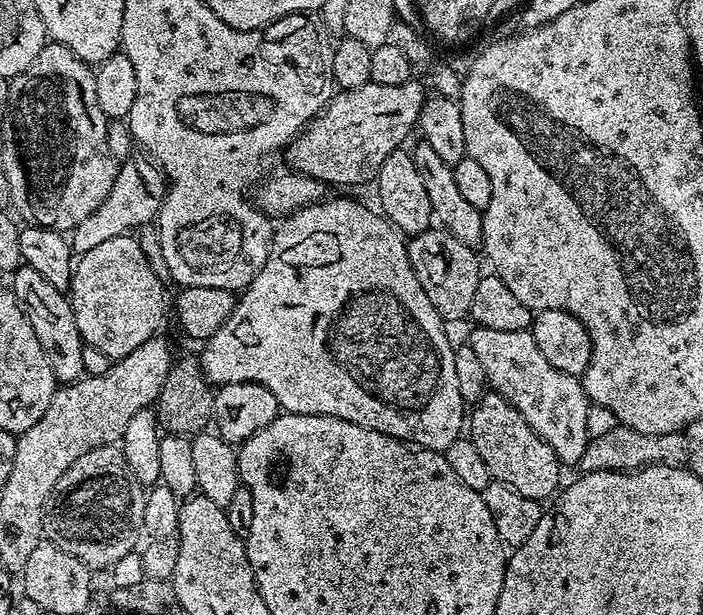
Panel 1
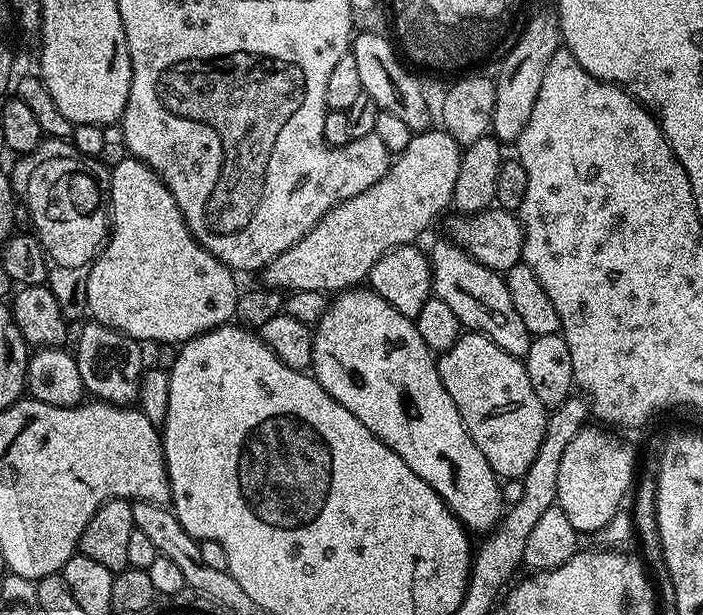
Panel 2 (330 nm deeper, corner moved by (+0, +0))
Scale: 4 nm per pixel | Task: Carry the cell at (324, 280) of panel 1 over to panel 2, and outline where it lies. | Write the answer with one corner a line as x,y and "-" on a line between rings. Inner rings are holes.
367,286
339,293
314,326
310,372
322,390
346,406
346,410
350,410
350,414
370,430
370,434
390,446
390,450
394,450
394,454
398,454
398,458
402,458
402,462
406,462
406,466
410,466
426,486
434,489
469,533
487,534
500,523
500,517
506,511
501,492
502,480
490,462
486,462
482,450
474,446
462,422
462,414
458,414
458,406
454,406
454,398
446,394
446,386
442,386
442,378
438,378
436,361
437,357
428,349
426,342
422,342
415,319
398,314
386,298

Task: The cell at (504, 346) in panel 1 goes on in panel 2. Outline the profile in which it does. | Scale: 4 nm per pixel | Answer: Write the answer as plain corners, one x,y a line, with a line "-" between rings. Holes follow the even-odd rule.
451,242
436,244
430,248
432,262
432,290
435,296
442,298
454,314
458,314
458,322
467,331
480,332
490,338
506,354
523,358
530,350
533,337
526,330
518,310
514,310
514,302
510,302
510,290
506,286
501,273
482,266
463,248

